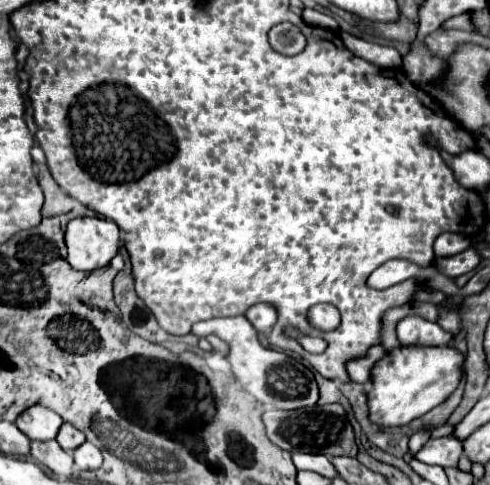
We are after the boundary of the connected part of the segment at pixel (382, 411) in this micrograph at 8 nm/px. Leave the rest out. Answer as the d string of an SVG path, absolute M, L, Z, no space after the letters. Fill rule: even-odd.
M402 344L392 348L370 370L372 388L366 394L370 420L384 428L396 428L424 416L458 388L464 374L464 362L466 356L454 346Z

